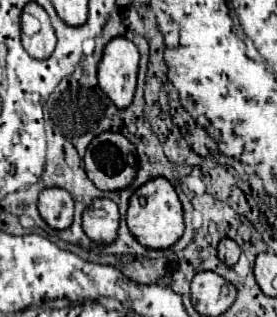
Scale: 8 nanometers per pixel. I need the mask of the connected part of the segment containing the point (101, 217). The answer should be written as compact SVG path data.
M97 199L83 211L83 231L99 245L111 245L117 239L119 209L111 199Z

